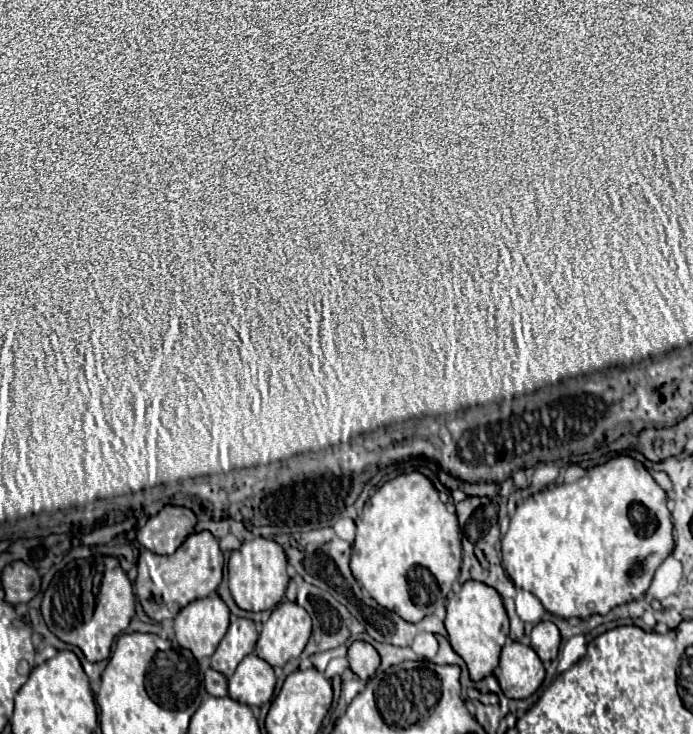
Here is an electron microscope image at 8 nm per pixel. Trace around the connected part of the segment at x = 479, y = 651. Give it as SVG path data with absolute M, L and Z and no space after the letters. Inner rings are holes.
M466 581L462 589L448 599L444 625L446 625L452 649L468 665L470 679L480 681L492 675L494 669L498 667L500 651L508 637L508 615L498 591L480 581Z

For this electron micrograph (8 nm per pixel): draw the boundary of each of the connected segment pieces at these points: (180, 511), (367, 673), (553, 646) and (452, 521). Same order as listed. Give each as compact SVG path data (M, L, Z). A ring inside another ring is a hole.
M166 505L158 515L150 517L148 523L138 531L138 539L146 545L150 545L150 551L152 551L152 543L154 543L154 553L158 555L170 555L174 553L182 543L184 539L194 531L194 525L196 525L196 515L186 509L186 507L178 507L178 505Z
M354 641L348 647L348 661L350 661L350 669L360 679L370 679L380 665L380 655L376 653L376 649L370 643Z
M540 621L538 625L534 625L530 639L532 639L532 649L544 663L556 659L560 649L560 631L552 621Z
M414 471L386 481L364 505L360 516L350 563L354 577L382 607L418 623L434 611L440 591L450 591L458 579L462 543L456 515L448 513L432 481ZM410 583L422 583L422 587L418 585L420 603L414 601Z

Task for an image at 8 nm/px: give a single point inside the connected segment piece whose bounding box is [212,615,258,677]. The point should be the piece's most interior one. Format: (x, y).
(242, 635)

